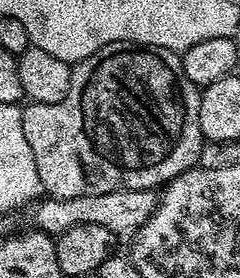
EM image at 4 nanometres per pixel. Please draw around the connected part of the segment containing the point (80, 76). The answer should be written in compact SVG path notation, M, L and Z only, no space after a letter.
M116 41L91 55L87 59L76 62L72 66L71 88L59 103L29 103L21 109L23 135L27 135L27 144L31 147L31 155L35 155L35 171L39 171L39 183L48 196L59 199L75 199L83 195L107 195L107 191L116 189L151 189L163 187L171 179L178 177L183 171L194 168L201 157L203 138L199 127L199 99L201 94L198 86L183 75L183 67L178 54L169 49L154 45L135 45L132 41Z

